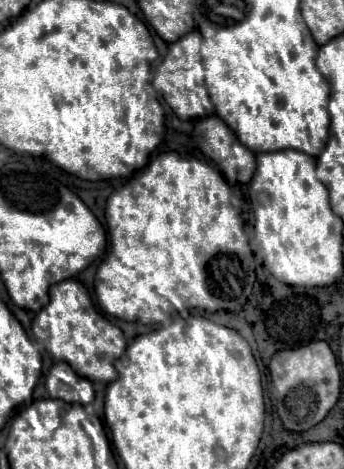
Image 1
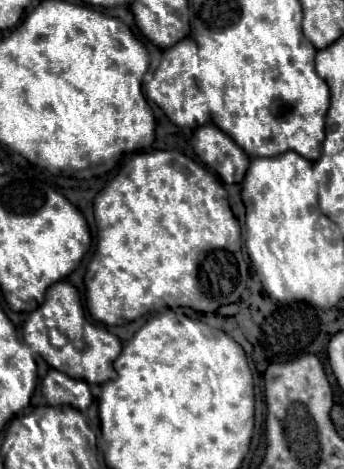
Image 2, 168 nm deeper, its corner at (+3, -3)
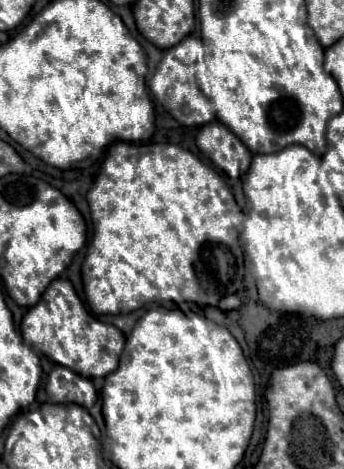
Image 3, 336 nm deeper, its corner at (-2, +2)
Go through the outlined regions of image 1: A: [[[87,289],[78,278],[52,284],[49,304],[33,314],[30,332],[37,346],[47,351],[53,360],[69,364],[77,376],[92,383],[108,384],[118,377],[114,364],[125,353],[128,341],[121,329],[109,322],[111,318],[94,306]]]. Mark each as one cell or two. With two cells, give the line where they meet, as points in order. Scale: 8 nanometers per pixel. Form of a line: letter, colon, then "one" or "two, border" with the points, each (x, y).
A: one

